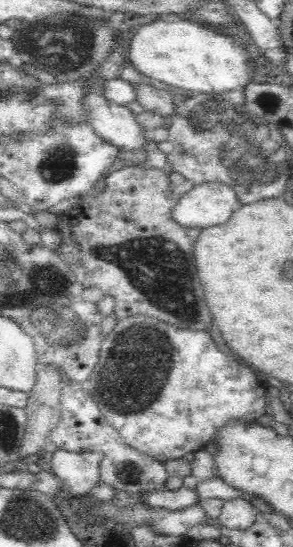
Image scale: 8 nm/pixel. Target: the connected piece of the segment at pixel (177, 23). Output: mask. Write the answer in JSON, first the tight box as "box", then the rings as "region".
{"box":[124,17,253,93],"region":[[[162,17],[138,25],[129,39],[129,49],[124,58],[150,80],[194,93],[220,93],[234,87],[245,87],[252,76],[253,57],[235,42],[231,33],[205,28],[197,22],[180,18]]]}

